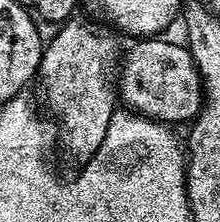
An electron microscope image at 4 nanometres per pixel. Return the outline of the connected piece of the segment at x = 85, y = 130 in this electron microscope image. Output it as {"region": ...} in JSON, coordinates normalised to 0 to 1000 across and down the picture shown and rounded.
{"region":[[[336,72],[305,99],[282,99],[255,122],[259,158],[241,176],[209,185],[200,194],[186,234],[186,306],[177,320],[177,374],[205,401],[205,477],[223,491],[218,527],[236,536],[245,554],[277,550],[277,586],[268,568],[268,658],[295,671],[295,694],[314,712],[355,712],[355,734],[382,739],[409,730],[441,689],[445,667],[468,649],[468,631],[486,613],[486,577],[505,559],[505,523],[536,491],[541,477],[541,387],[523,365],[523,302],[536,293],[541,266],[559,243],[559,203],[550,207],[555,176],[536,167],[527,149],[491,113],[455,108],[459,117],[436,117],[423,99],[382,99],[368,72]]]}

